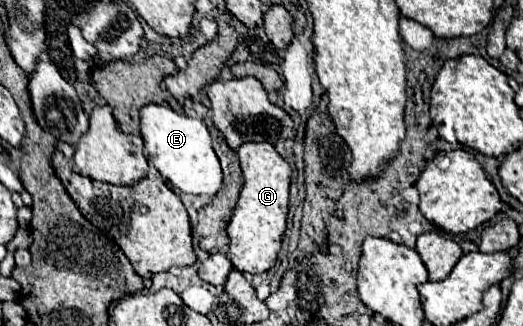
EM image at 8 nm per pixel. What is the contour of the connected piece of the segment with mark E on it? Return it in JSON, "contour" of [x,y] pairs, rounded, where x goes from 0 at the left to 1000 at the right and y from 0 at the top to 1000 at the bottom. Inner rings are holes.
{"contour":[[[279,319],[268,337],[268,368],[275,479],[333,577],[375,601],[409,601],[424,577],[424,521],[417,479],[405,454],[405,417],[382,362],[337,350],[325,325]]]}

